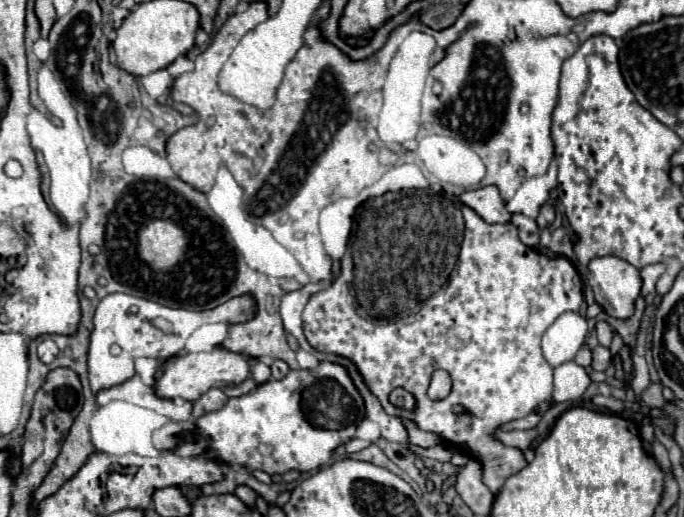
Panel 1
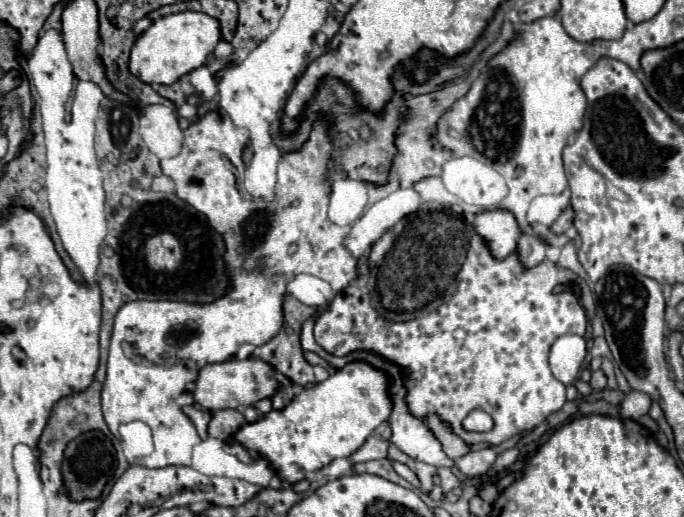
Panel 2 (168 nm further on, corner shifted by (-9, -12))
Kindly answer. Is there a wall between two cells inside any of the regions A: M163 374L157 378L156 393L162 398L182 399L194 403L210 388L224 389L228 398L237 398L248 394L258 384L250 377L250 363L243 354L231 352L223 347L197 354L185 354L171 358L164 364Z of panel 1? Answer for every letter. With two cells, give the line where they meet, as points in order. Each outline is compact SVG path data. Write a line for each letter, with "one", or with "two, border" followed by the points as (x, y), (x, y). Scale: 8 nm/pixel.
A: two, border (249, 377), (236, 385), (223, 388)

